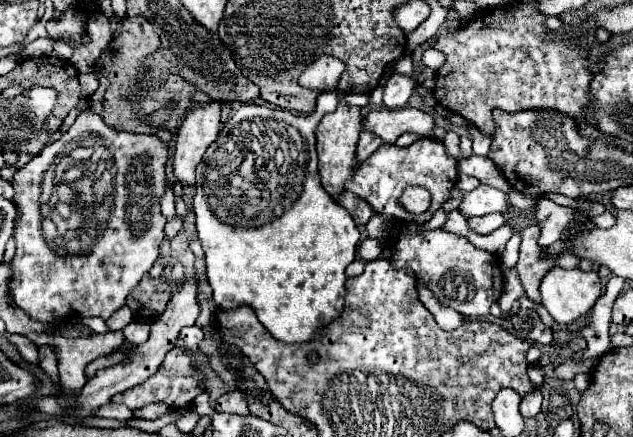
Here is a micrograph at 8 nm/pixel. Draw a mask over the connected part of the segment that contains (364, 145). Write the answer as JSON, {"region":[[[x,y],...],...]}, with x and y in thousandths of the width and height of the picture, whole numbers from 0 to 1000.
{"region":[[[572,295],[569,304],[569,323],[566,323],[566,341],[562,341],[562,364],[566,364],[566,378],[559,387],[566,387],[597,336],[603,332],[603,318],[591,318],[588,304],[581,304],[578,295]]]}

